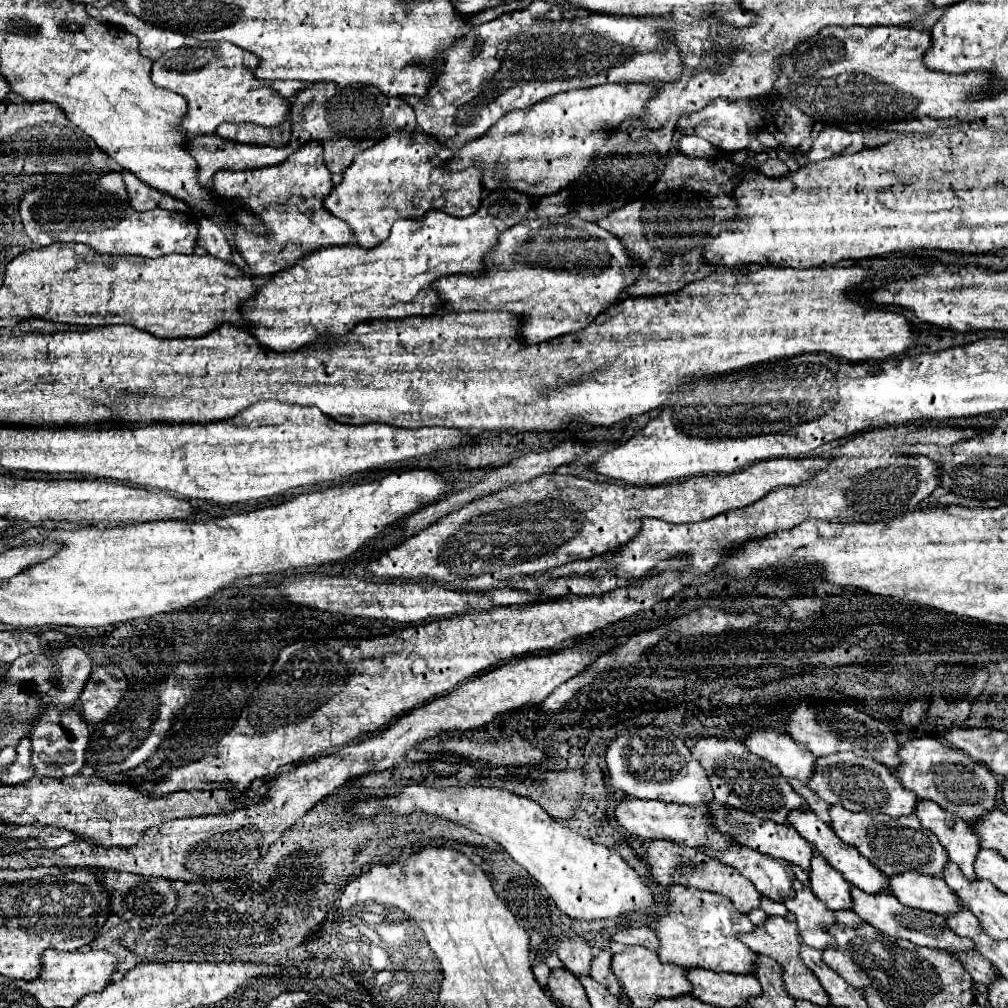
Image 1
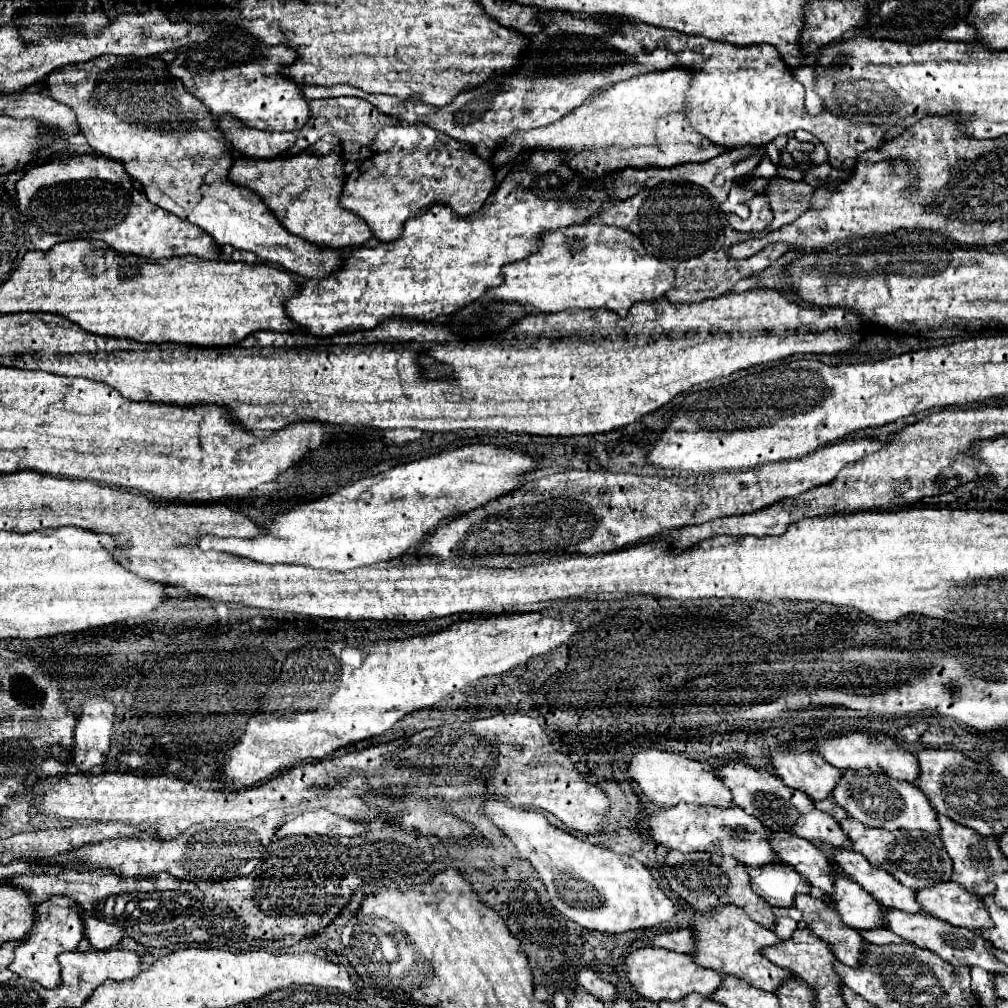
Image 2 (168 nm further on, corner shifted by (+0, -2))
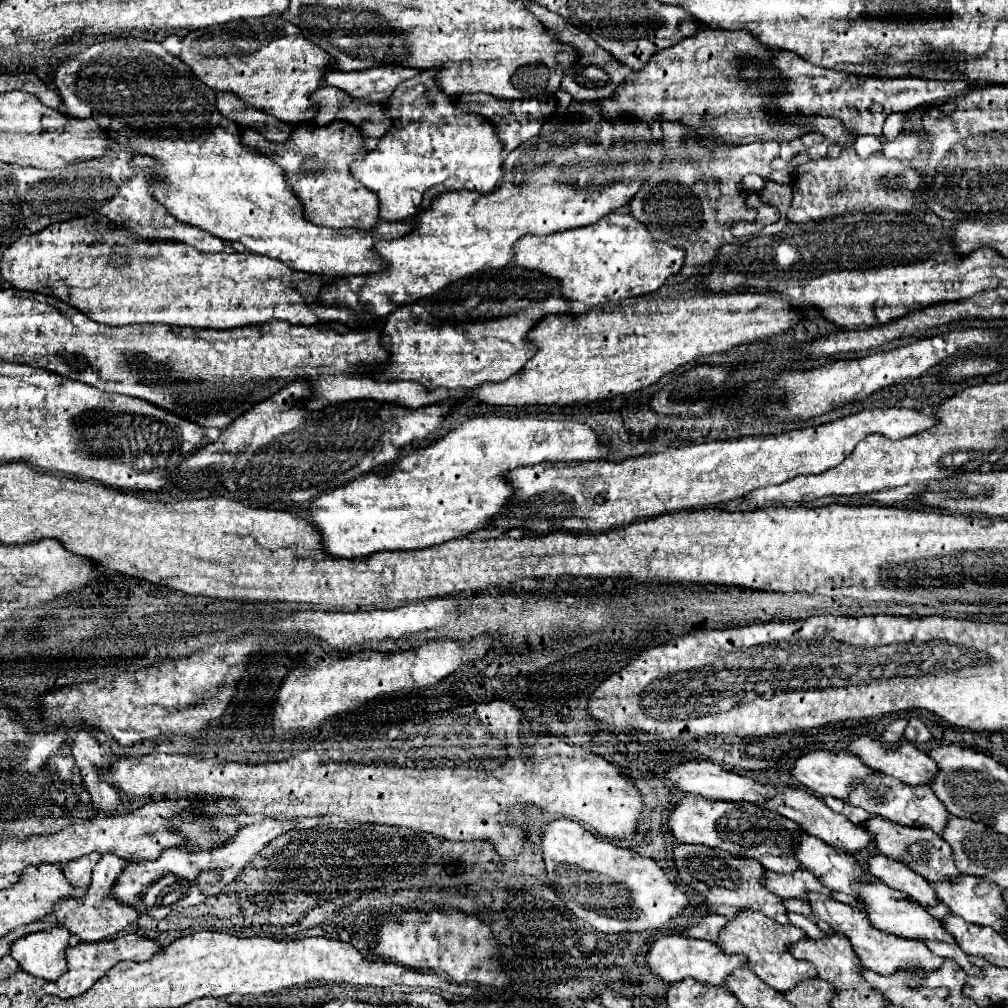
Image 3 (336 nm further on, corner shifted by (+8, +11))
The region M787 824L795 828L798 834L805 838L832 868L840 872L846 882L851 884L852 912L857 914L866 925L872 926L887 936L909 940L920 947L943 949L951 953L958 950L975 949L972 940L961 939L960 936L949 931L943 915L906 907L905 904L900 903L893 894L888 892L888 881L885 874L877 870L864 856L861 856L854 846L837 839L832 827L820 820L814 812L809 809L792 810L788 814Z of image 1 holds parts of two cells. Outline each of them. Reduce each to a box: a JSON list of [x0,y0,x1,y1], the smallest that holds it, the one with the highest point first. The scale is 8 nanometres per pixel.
[[787,809,888,894],[850,885,975,953]]

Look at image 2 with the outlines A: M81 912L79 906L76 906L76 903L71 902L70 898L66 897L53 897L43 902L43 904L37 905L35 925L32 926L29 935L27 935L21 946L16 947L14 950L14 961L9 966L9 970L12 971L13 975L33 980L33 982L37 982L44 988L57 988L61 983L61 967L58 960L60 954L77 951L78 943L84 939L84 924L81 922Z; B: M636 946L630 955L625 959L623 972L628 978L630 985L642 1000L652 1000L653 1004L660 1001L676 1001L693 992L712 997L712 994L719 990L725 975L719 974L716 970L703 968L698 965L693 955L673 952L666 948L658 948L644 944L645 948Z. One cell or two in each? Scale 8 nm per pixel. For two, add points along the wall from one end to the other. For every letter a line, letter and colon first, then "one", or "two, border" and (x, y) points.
A: one
B: one

